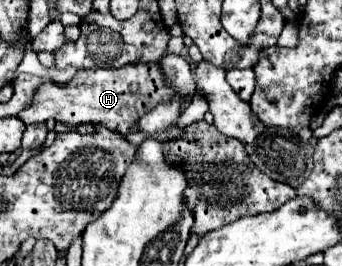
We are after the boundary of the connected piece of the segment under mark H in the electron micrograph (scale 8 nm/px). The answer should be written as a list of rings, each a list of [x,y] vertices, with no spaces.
[[[137,63],[121,69],[97,69],[97,71],[79,71],[69,83],[57,85],[57,83],[45,83],[37,89],[33,105],[19,113],[19,119],[25,125],[37,125],[47,123],[53,119],[55,123],[67,125],[67,127],[79,127],[79,125],[103,125],[111,131],[117,131],[119,135],[129,135],[131,129],[137,131],[135,123],[137,119],[155,107],[159,101],[167,101],[173,95],[167,81],[163,81],[163,75],[159,73],[157,65],[149,63]]]

